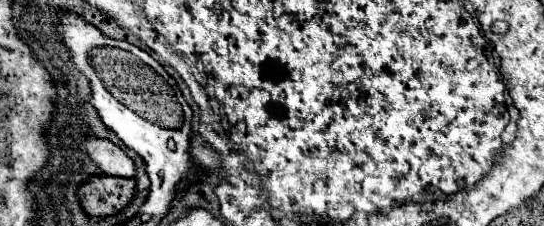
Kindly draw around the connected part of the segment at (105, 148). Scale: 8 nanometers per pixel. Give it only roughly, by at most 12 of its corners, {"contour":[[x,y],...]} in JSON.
{"contour":[[88,139],[90,159],[106,175],[132,179],[134,161],[108,139]]}

